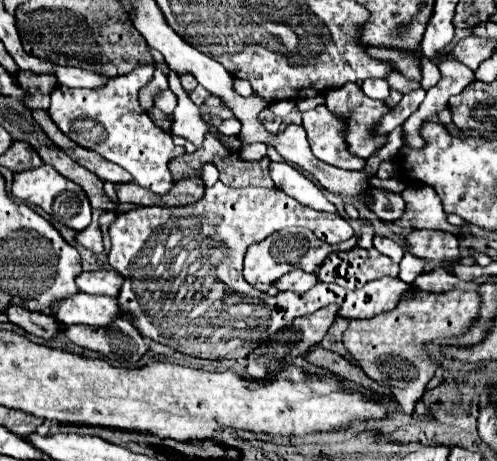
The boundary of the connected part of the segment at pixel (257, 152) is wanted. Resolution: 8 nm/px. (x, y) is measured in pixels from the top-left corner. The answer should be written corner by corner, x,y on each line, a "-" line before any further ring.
251,144
241,148
241,158
243,160
263,160
267,156
267,146
265,144

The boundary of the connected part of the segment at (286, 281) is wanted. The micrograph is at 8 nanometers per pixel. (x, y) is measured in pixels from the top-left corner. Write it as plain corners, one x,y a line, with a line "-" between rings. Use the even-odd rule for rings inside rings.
293,270
277,280
279,290
293,290
293,292
307,292
315,284
317,284
317,276
301,272
301,270

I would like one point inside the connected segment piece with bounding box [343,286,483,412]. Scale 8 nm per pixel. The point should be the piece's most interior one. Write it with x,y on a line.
389,347

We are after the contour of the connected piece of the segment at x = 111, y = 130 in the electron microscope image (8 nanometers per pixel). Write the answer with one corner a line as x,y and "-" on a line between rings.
155,66
135,68
131,74
117,76
107,86
97,88
97,90
65,88
63,84
59,84
51,92
49,116
59,126
59,130
65,136
69,136
75,144
97,152
99,156
107,158
109,162
119,164
133,176
133,180
139,186
149,188
157,194
163,194
173,184
173,176
171,174
163,176
161,170
169,172
169,168
167,168
169,160
181,156
183,148
175,146
173,138
169,134
163,132
163,136
161,136
161,130
151,122
147,112
137,102
137,92
147,82
151,82
153,70
155,70

